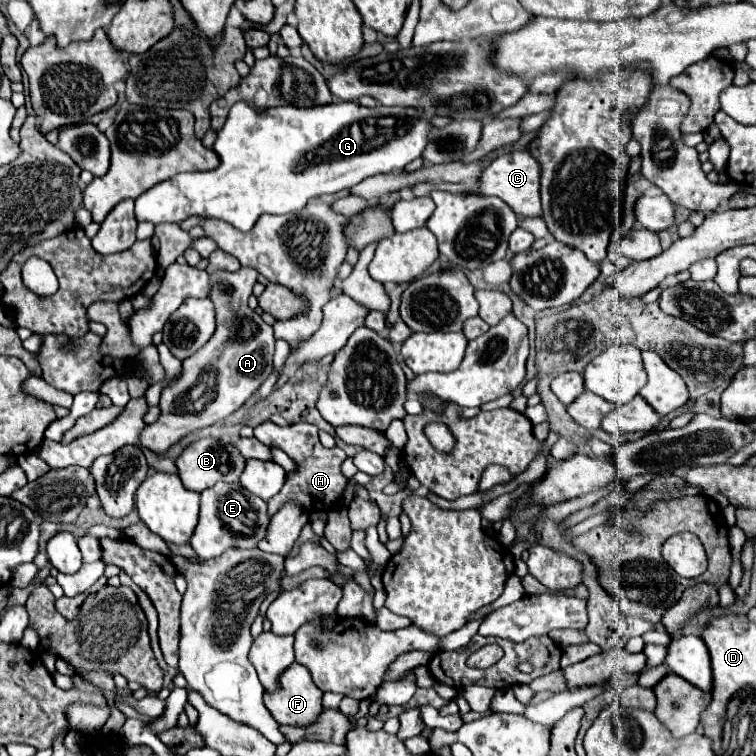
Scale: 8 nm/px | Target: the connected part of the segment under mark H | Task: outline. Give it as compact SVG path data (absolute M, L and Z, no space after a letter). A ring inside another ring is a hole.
M266 421L266 423L262 423L254 429L254 437L258 441L262 441L264 445L282 449L300 467L298 473L292 479L286 481L282 491L268 501L268 513L270 515L274 515L276 509L280 509L282 503L286 503L290 499L296 499L300 505L304 505L304 501L310 501L312 507L322 503L322 509L330 509L334 503L338 503L342 491L346 489L346 477L340 471L340 465L344 463L346 453L340 447L324 449L318 441L318 427L316 425L294 423L294 425L288 425L288 427L280 427L280 425L274 425L272 421Z

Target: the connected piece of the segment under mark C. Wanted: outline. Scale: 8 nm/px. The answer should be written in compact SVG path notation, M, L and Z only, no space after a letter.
M516 151L512 155L498 157L484 169L480 177L480 193L500 197L518 217L542 217L540 163L528 151Z

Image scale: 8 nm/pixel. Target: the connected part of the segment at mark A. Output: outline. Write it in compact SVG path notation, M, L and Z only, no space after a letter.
M242 267L238 273L220 271L210 275L210 299L216 307L218 327L212 339L200 351L182 361L180 377L162 389L158 403L160 417L156 423L142 429L142 447L154 453L166 453L186 435L214 425L240 409L270 377L274 369L274 333L272 327L266 325L262 317L248 307L248 297L252 295L252 285L256 283L256 279L258 273L246 267Z

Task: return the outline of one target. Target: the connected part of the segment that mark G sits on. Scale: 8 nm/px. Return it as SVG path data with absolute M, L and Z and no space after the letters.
M354 101L330 103L324 107L298 109L292 105L256 111L246 103L236 103L230 109L224 129L218 133L214 153L220 157L220 165L202 173L180 173L160 185L148 189L136 199L136 221L182 223L188 217L222 219L240 231L250 231L262 213L294 213L304 209L308 199L338 193L358 185L362 179L400 171L404 165L422 155L428 143L428 131L432 129L422 109L410 107L362 107Z

